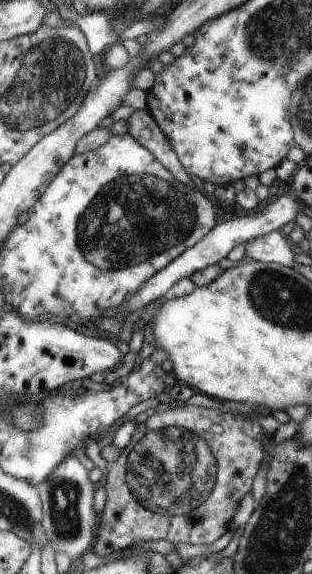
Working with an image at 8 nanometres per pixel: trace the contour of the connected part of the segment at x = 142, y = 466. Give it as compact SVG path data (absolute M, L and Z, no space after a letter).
M194 405L158 411L148 417L145 422L136 423L132 431L132 436L134 436L132 442L129 442L124 448L121 448L118 458L109 465L105 482L103 482L106 499L104 507L98 514L99 521L97 522L95 537L93 538L92 546L90 546L92 547L93 553L100 556L110 554L110 552L116 552L116 550L121 550L125 547L130 547L133 543L144 540L168 540L168 542L172 544L177 542L182 542L182 544L210 544L217 538L220 538L220 536L226 532L228 522L231 522L240 500L244 498L244 494L250 490L254 472L258 470L260 458L262 458L262 444L260 444L260 440L268 437L262 428L252 422L252 420L242 420L242 418L236 418L236 416L230 414L217 412L212 409L204 409Z

